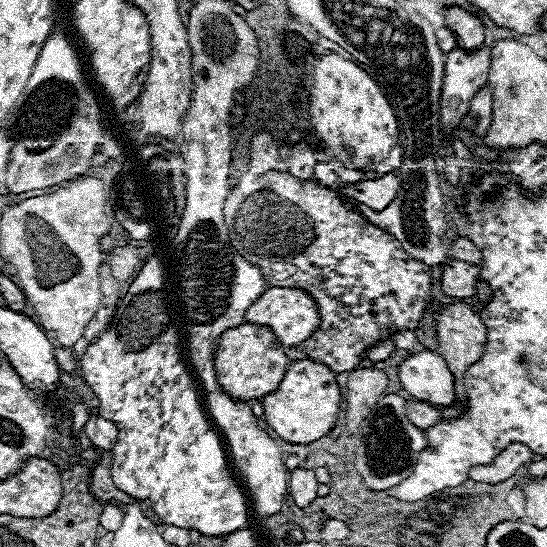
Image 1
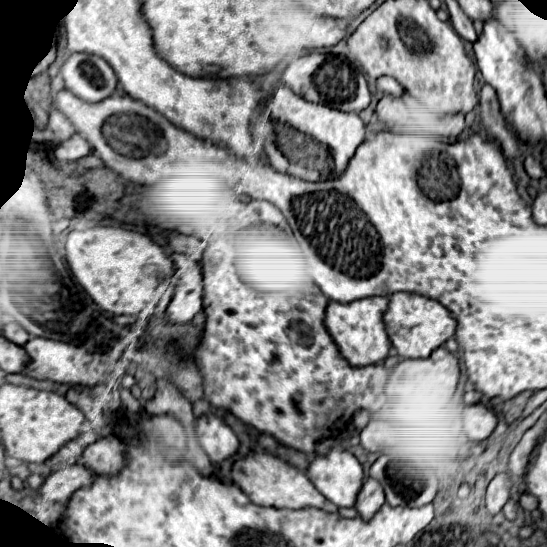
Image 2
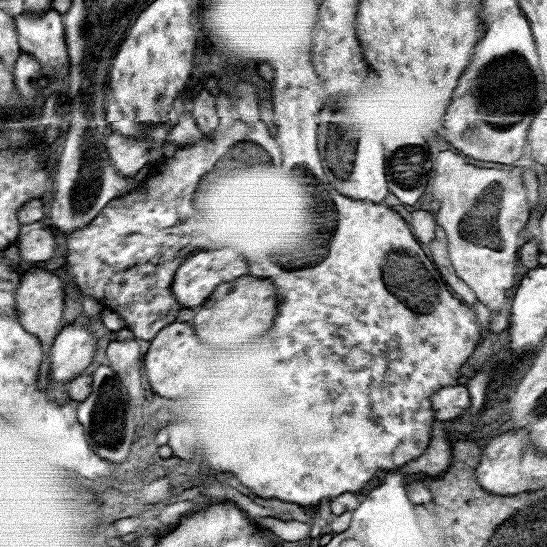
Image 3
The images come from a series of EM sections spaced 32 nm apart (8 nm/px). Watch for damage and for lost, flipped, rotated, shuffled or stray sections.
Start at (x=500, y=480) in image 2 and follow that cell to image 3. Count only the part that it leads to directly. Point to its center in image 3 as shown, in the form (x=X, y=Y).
(x=128, y=527)

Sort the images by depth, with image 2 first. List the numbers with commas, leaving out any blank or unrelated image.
2, 1, 3

